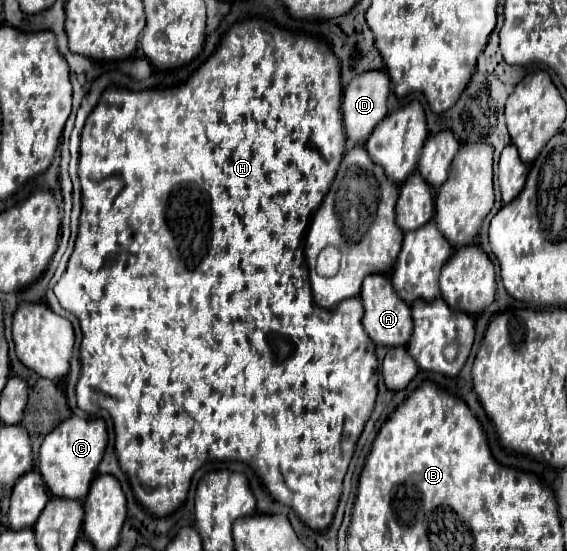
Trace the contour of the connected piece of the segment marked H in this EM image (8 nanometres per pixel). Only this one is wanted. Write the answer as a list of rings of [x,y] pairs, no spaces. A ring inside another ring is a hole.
[[[252,18],[236,22],[222,38],[218,50],[186,84],[140,92],[108,88],[84,124],[78,168],[82,184],[80,230],[68,268],[54,286],[54,294],[60,306],[80,320],[82,328],[82,376],[76,386],[78,406],[86,412],[102,408],[112,416],[120,468],[128,476],[136,500],[156,518],[166,518],[184,504],[194,472],[210,458],[236,460],[252,466],[272,498],[292,506],[298,518],[312,530],[326,530],[334,518],[342,494],[342,480],[374,408],[378,380],[374,344],[362,328],[360,298],[340,302],[334,310],[314,306],[302,252],[312,214],[316,214],[344,158],[346,134],[340,104],[340,64],[326,42],[306,40],[304,36],[278,30],[266,20]]]

